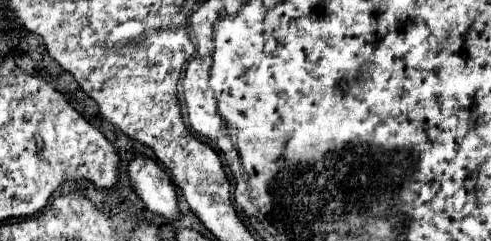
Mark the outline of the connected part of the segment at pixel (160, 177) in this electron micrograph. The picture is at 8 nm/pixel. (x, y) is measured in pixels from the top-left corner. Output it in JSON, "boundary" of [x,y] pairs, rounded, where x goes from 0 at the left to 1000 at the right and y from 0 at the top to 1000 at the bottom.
{"boundary":[[[279,643],[263,676],[263,743],[308,884],[332,892],[344,917],[369,900],[356,768],[316,668]]]}

